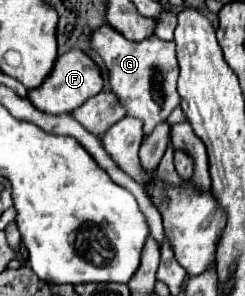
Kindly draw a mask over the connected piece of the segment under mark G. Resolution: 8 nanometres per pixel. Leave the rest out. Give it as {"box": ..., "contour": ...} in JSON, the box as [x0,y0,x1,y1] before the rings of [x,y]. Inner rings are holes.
{"box":[93,26,181,134],"contour":[[[101,26],[93,38],[93,48],[99,52],[99,56],[103,58],[103,62],[107,64],[107,70],[109,70],[109,82],[111,82],[111,88],[113,92],[119,96],[121,104],[127,108],[127,114],[129,116],[135,116],[135,118],[141,118],[145,122],[145,134],[149,134],[159,122],[167,120],[169,112],[179,106],[181,102],[181,96],[177,94],[177,58],[175,58],[175,42],[165,42],[165,40],[159,40],[157,36],[151,36],[143,42],[129,42],[123,34],[119,34],[117,30],[113,30],[111,26]],[[153,70],[159,70],[163,74],[163,106],[159,106],[155,100],[153,100]]]}

